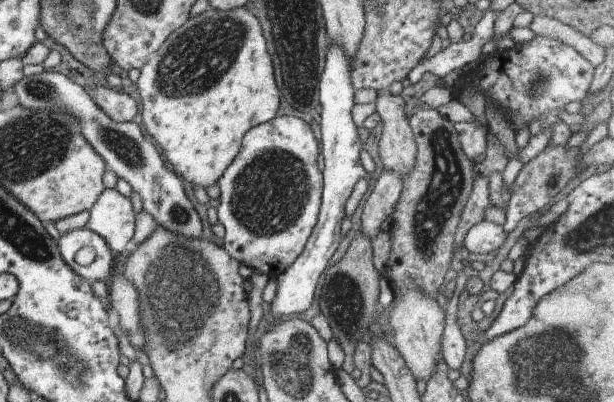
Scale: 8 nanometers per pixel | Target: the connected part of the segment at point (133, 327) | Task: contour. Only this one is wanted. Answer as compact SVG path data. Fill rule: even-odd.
M132 244L122 253L115 254L113 273L107 281L107 296L110 308L107 311L109 324L115 335L126 333L126 339L138 351L144 347L144 329L140 323L140 311L136 303L136 289L122 275L122 265L126 256L133 250Z

